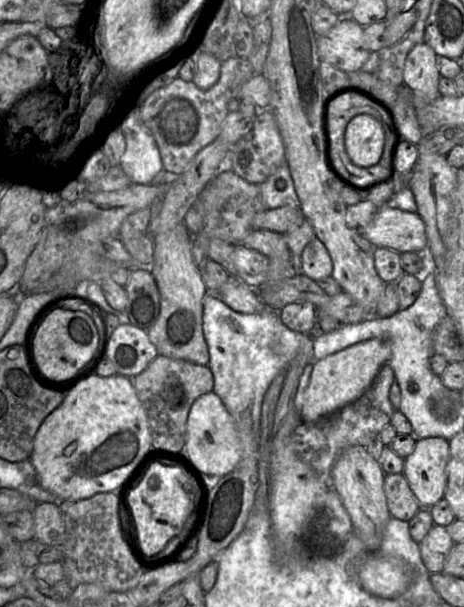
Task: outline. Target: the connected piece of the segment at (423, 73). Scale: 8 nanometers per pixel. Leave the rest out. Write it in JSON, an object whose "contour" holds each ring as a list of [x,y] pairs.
{"contour":[[[425,42],[416,44],[408,53],[404,70],[404,86],[412,91],[422,92],[429,99],[441,94],[438,90],[439,67],[434,50]]]}

